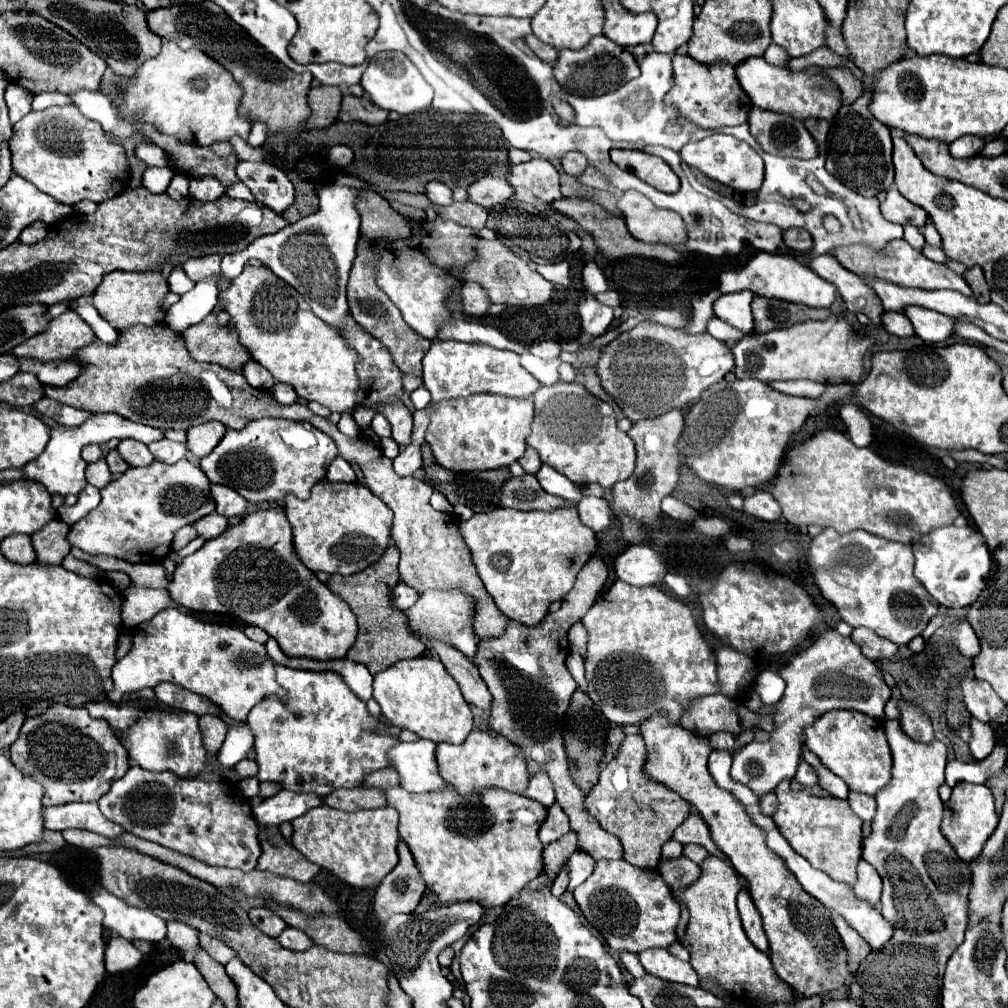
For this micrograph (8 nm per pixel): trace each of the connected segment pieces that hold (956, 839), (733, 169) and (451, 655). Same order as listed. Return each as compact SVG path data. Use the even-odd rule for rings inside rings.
M957 784L949 802L945 802L945 810L949 810L951 814L943 814L941 832L949 840L949 844L953 844L957 856L967 864L971 864L983 852L985 842L998 825L999 815L996 813L994 798L987 797L991 797L991 794L987 795L985 784Z
M713 134L699 142L689 142L681 148L681 158L691 168L701 170L711 180L717 180L725 186L731 186L741 192L757 192L763 184L763 160L761 156L743 140L727 134Z
M431 642L431 648L435 650L437 658L443 662L447 674L453 676L453 680L459 684L465 702L487 710L491 706L491 694L485 682L481 680L477 666L449 644Z

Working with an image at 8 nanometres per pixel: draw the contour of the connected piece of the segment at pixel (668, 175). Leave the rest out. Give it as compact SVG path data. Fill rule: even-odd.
M611 150L611 160L619 168L631 170L643 182L651 184L653 188L659 188L661 192L671 194L671 192L679 190L679 178L657 156L645 154L641 150Z

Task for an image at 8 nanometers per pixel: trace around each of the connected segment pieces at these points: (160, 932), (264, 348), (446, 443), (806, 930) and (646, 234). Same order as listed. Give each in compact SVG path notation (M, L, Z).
M101 890L93 902L105 912L103 926L121 938L161 942L167 934L163 918L155 916L151 910L127 906L123 900L105 890Z
M247 264L243 272L231 280L231 286L219 292L221 308L231 316L231 324L239 334L241 346L265 366L277 382L291 384L299 398L315 400L331 412L357 408L359 376L355 364L359 354L347 348L339 332L319 320L303 296L285 280L279 280L269 268Z
M481 392L463 400L441 400L439 404L429 404L425 410L429 414L425 442L433 450L437 464L455 472L493 470L509 466L523 456L527 446L525 440L531 434L531 398L515 400Z
M657 712L643 720L639 730L647 744L647 756L651 762L649 776L675 790L697 808L711 830L715 846L745 880L755 908L763 918L763 930L769 940L769 958L779 978L801 996L825 996L831 990L847 986L853 978L847 968L847 952L835 932L831 914L819 904L819 900L799 888L795 874L783 864L783 858L767 848L763 830L751 820L751 816L747 816L747 812L743 812L743 804L735 802L731 792L723 792L723 788L715 784L707 770L707 758L711 754L709 742L679 724L671 724L665 712Z
M635 190L623 192L617 202L617 208L625 218L631 236L641 242L675 246L687 240L683 220L675 212L657 208L651 200L647 200Z

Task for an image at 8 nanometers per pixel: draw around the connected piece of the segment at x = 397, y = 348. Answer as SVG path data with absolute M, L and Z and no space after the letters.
M361 238L359 240L359 248L357 248L357 258L353 262L353 268L351 268L351 274L349 274L349 284L347 284L347 302L349 302L351 316L355 318L355 322L359 326L363 326L365 332L371 332L371 336L375 336L391 352L395 364L397 364L397 368L401 372L409 372L409 374L421 376L421 358L429 350L431 342L429 340L423 340L417 332L413 332L405 324L399 308L377 286L375 268L377 268L375 246L373 246L371 240Z

